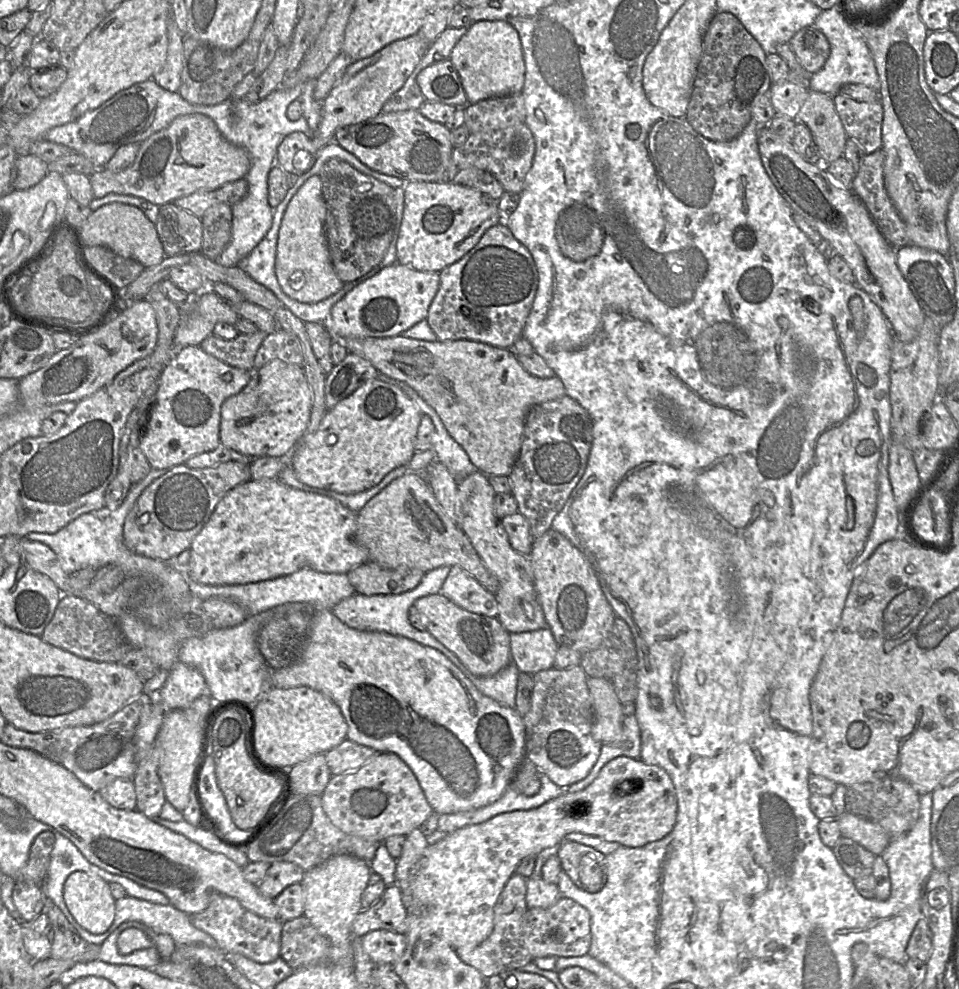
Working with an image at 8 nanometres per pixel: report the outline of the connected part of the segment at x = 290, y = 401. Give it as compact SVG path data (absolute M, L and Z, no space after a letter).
M273 359L253 370L248 385L221 407L220 443L246 456L287 457L306 434L313 393L302 366Z

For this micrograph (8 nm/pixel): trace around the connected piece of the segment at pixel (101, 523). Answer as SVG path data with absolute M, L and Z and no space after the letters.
M151 469L144 479L132 484L125 500L116 510L102 508L98 511L85 513L56 533L32 532L26 538L47 545L57 555L63 570L68 574L87 567L99 569L106 565L114 565L122 569L125 578L157 579L161 575L161 569L163 569L163 562L165 561L131 551L124 543L123 527L127 514L131 511L141 493L166 472L166 469Z

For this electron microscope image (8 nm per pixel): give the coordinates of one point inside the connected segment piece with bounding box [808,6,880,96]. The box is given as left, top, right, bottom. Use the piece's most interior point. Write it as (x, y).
(850, 62)

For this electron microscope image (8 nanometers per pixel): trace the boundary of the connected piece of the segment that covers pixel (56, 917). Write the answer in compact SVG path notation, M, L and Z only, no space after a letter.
M48 898L42 913L48 916L51 928L54 930L51 958L72 959L86 951L88 943L80 937L63 912Z

